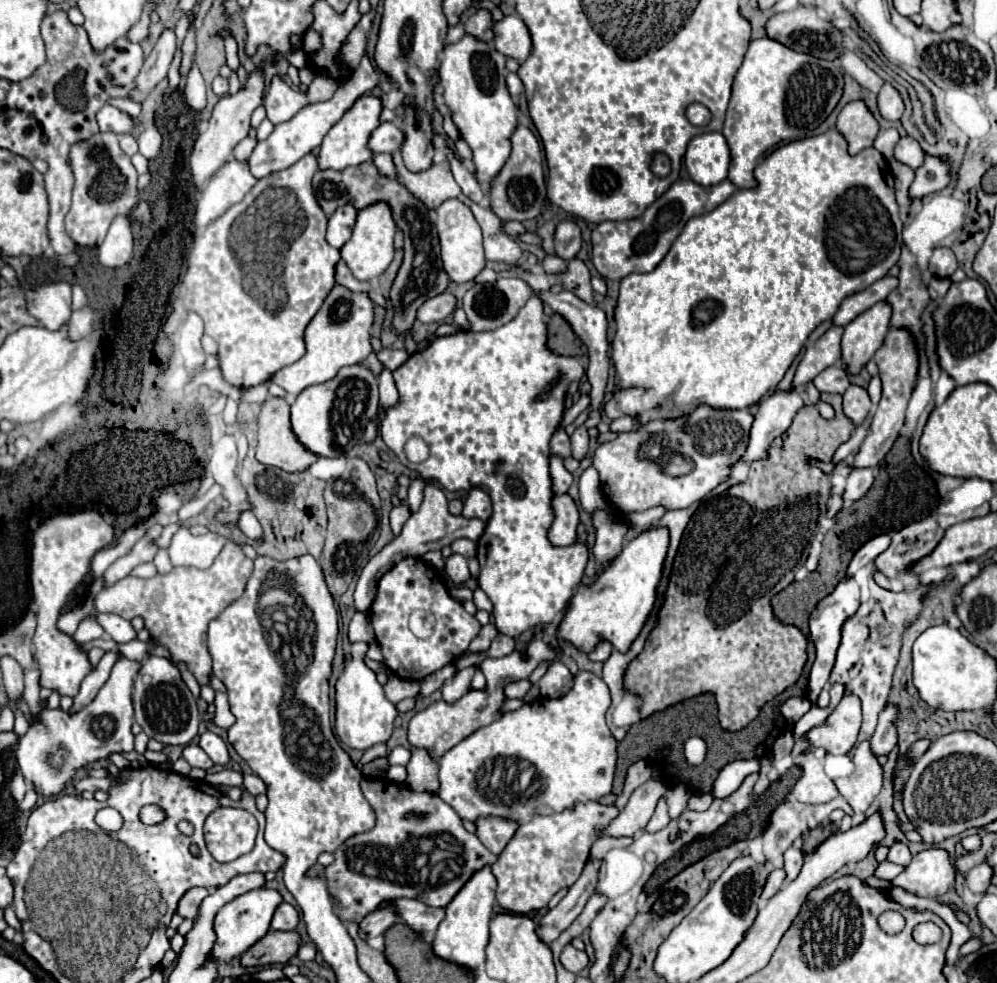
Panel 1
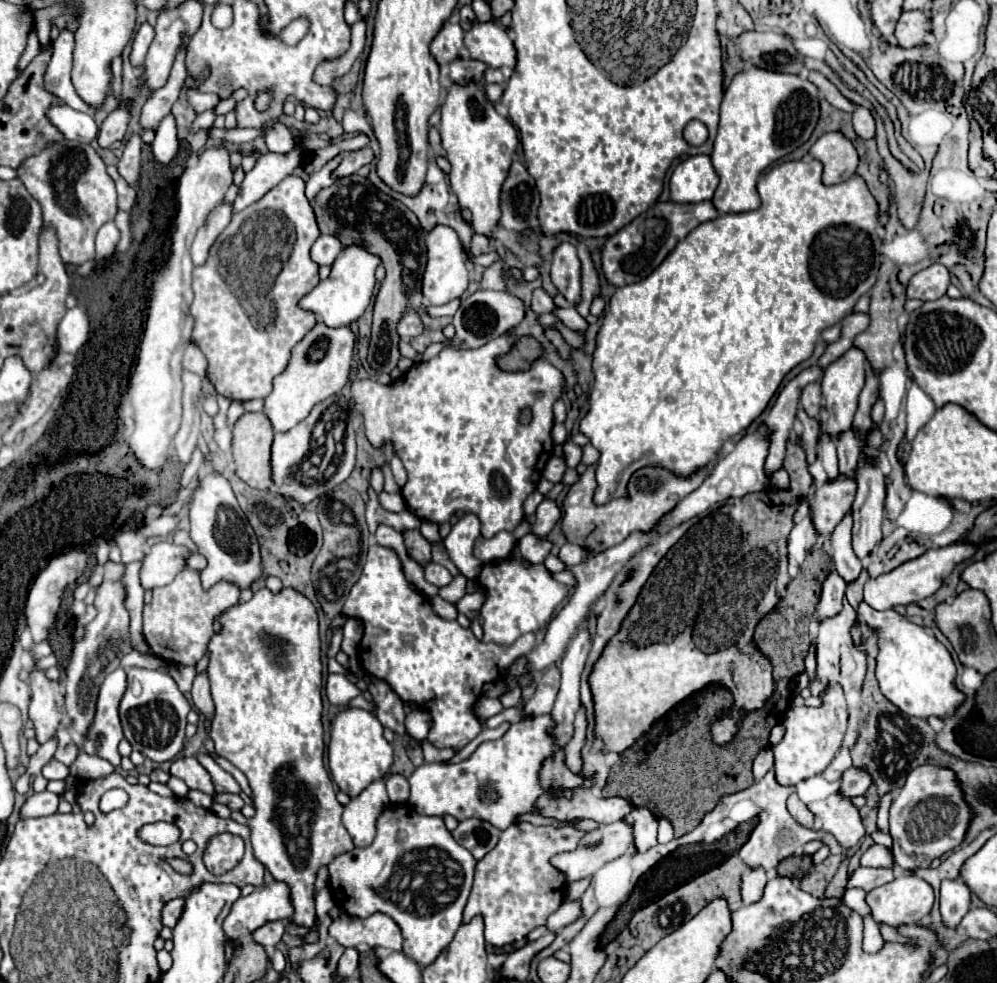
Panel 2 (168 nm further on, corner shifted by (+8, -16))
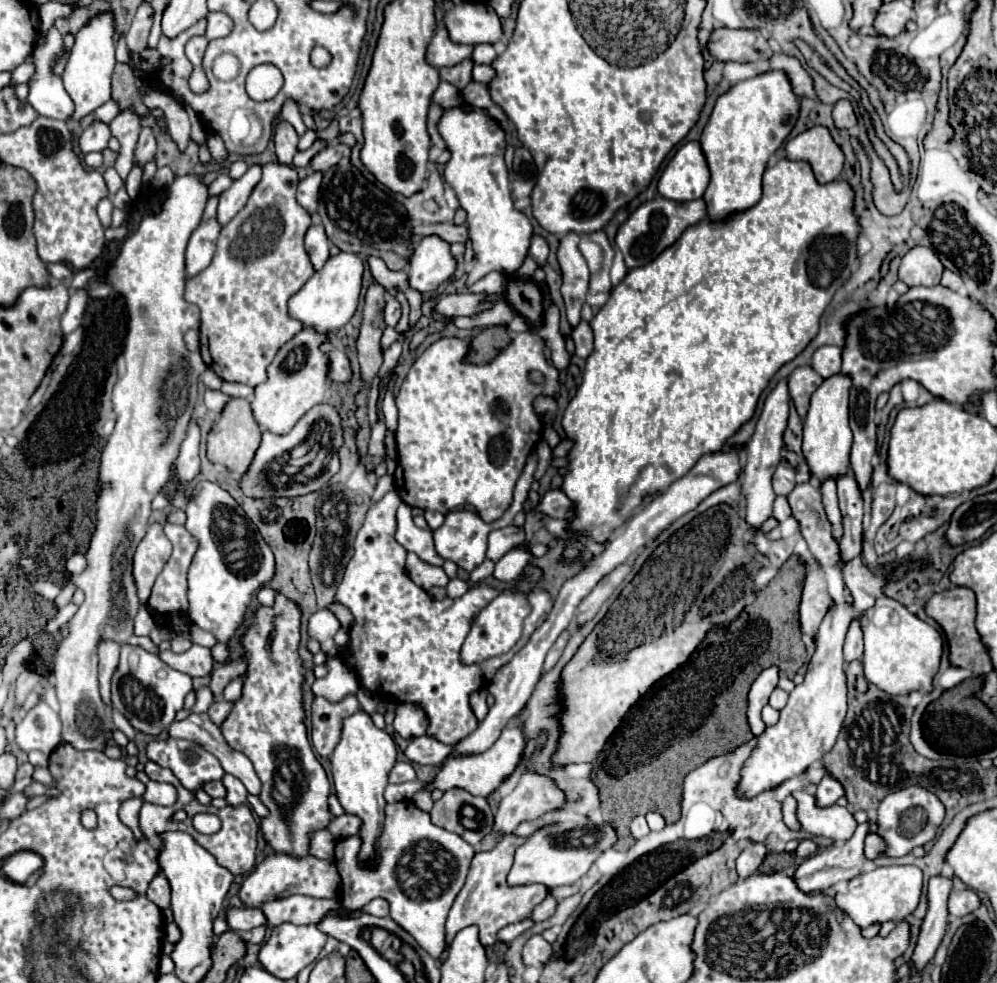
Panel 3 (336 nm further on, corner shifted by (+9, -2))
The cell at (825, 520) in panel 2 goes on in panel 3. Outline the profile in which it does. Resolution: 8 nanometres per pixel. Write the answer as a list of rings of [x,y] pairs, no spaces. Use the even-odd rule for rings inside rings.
[[[810,482],[798,484],[788,494],[788,502],[792,506],[792,514],[800,522],[802,536],[820,566],[836,566],[840,558],[840,548],[832,536],[832,524],[826,516],[820,488],[810,486]]]

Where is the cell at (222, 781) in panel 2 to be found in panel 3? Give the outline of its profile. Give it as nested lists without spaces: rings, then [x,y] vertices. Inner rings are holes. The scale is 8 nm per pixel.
[[[226,774],[226,776],[222,778],[222,782],[224,782],[226,790],[228,790],[226,800],[228,800],[228,804],[230,804],[230,806],[238,806],[238,804],[244,804],[244,802],[246,802],[248,792],[246,792],[244,784],[242,784],[242,782],[240,782],[236,776]]]

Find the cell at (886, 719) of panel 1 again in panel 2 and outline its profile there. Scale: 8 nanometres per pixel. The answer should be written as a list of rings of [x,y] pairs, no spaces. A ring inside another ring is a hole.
[[[849,768],[841,774],[841,786],[839,786],[839,792],[843,796],[849,796],[849,798],[855,798],[855,796],[863,796],[867,792],[867,788],[871,786],[871,776],[861,770],[861,768]]]

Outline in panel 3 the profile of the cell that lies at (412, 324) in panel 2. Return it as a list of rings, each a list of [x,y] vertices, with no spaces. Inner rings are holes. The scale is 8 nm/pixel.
[[[388,296],[386,298],[386,308],[384,308],[384,320],[386,320],[386,324],[394,328],[398,324],[400,316],[402,316],[402,306],[398,304],[398,300],[394,296]]]

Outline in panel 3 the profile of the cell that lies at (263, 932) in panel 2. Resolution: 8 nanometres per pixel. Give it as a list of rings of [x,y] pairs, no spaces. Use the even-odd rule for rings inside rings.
[[[228,906],[228,926],[230,930],[238,932],[248,932],[258,926],[268,926],[268,918],[260,908],[232,908]]]

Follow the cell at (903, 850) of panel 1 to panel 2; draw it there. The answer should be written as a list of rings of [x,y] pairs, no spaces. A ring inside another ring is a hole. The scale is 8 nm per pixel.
[[[859,866],[857,870],[853,870],[849,876],[847,876],[847,884],[845,884],[845,890],[849,888],[861,888],[865,892],[877,888],[877,886],[883,886],[889,882],[889,872],[883,870],[883,868],[863,868]]]

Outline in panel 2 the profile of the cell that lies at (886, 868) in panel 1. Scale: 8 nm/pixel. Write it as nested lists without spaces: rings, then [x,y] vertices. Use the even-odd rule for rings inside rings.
[[[851,888],[843,894],[843,904],[855,912],[859,912],[861,916],[867,912],[867,904],[865,904],[865,892],[859,888]]]

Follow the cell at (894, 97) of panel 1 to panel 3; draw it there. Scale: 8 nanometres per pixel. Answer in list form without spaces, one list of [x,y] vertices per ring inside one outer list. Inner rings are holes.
[[[850,100],[836,102],[834,122],[836,122],[836,128],[844,128],[844,130],[850,130],[852,126],[858,124],[858,118],[856,118],[856,112],[854,112],[854,106]]]

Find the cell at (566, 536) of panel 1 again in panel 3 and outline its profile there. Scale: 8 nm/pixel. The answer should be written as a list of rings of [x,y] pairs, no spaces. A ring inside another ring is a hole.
[[[506,526],[506,528],[500,528],[500,530],[492,530],[490,536],[488,536],[488,552],[486,552],[486,558],[492,560],[492,562],[498,562],[510,548],[516,548],[516,546],[524,546],[524,528],[520,526]]]

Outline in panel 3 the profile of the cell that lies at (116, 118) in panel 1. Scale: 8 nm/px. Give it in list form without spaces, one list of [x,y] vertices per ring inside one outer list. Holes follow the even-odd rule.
[[[52,26],[46,34],[46,44],[38,46],[34,52],[36,60],[36,72],[30,78],[30,94],[28,102],[34,106],[34,110],[40,116],[56,118],[56,120],[68,120],[74,114],[74,102],[66,88],[62,86],[62,80],[52,74],[52,64],[62,52],[62,34],[56,26]]]

